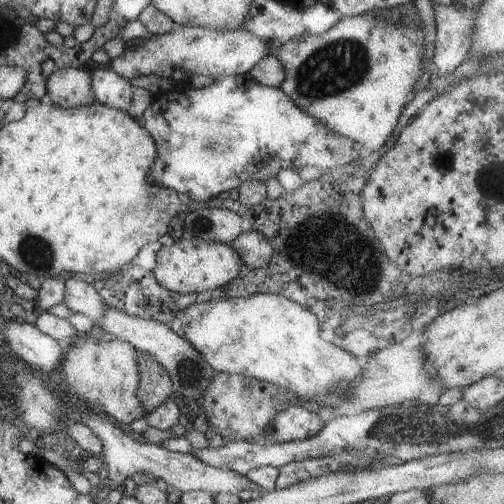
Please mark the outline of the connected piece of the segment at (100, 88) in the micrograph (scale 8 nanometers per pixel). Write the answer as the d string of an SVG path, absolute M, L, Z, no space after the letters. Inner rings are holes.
M112 67L96 68L91 75L92 96L96 103L127 112L135 87Z

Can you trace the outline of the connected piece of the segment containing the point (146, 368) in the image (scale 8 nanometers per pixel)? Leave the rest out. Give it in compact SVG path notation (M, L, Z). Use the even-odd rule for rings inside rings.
M139 351L137 354L139 370L139 385L136 388L136 398L143 406L145 413L152 412L166 399L174 395L175 389L170 375L150 354Z

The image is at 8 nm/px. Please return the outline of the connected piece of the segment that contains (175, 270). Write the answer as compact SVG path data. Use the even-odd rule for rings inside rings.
M192 236L182 237L171 245L162 245L158 250L157 265L152 270L158 284L166 290L190 294L228 286L238 276L243 262L229 243L206 242Z

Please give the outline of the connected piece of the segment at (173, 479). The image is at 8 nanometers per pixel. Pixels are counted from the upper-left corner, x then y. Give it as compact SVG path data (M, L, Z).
M90 414L86 418L83 417L82 420L102 441L102 456L105 465L103 478L107 478L112 484L113 489L122 484L126 478L130 478L134 474L144 473L155 479L162 479L168 486L172 486L174 490L178 490L181 493L186 491L202 491L211 495L220 493L237 495L238 492L246 490L246 492L252 492L254 497L268 493L267 489L250 481L246 475L211 467L195 459L190 453L177 453L154 443L135 440L132 436L124 434L123 427L104 414Z

